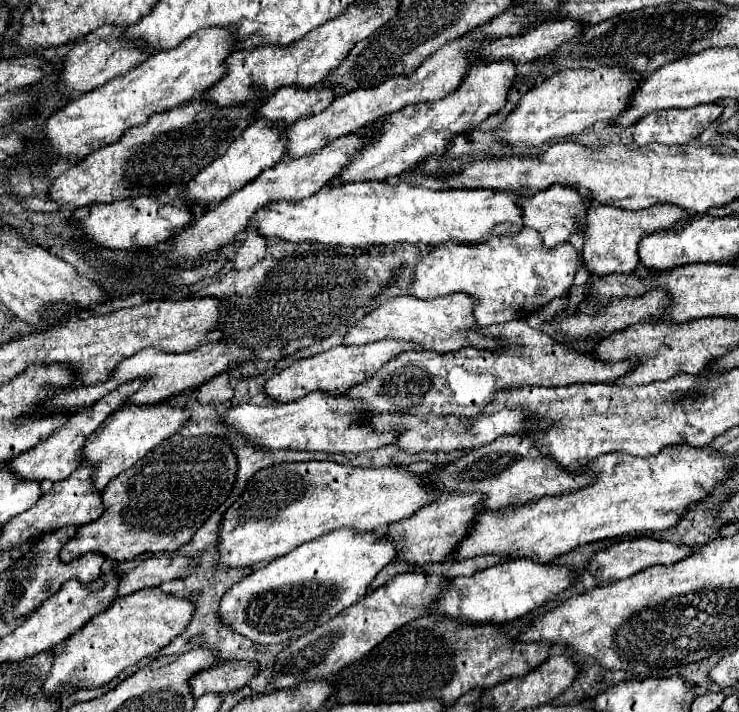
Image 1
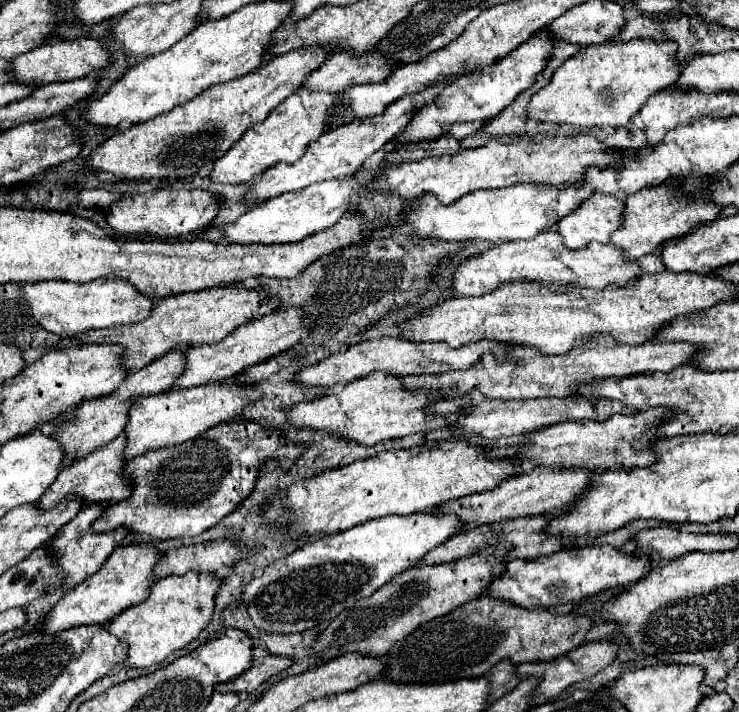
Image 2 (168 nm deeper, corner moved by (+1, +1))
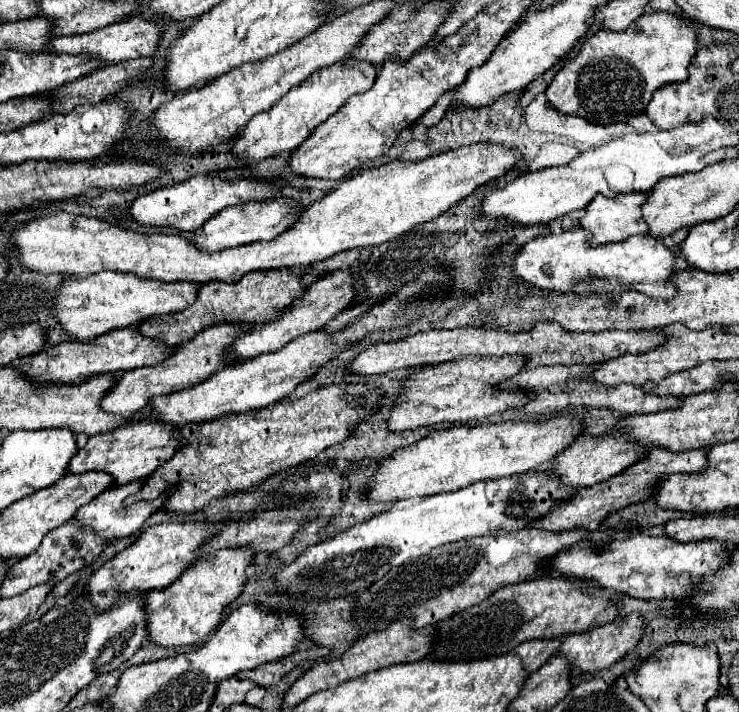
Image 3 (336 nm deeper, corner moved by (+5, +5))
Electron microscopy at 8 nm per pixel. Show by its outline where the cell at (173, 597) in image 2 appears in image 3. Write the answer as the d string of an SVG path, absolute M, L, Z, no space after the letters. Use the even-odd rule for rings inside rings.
M251 547L221 549L213 555L201 557L175 583L161 591L147 593L147 631L149 641L161 647L181 647L197 643L207 637L221 621L223 609L237 601L245 587L245 569L253 563L255 551Z

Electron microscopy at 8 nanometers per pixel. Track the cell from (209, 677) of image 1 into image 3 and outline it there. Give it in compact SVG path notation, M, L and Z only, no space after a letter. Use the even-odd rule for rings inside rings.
M277 661L277 663L265 663L265 665L259 665L259 667L251 669L251 671L243 671L243 673L239 673L239 677L249 677L249 679L255 681L257 685L269 687L269 685L279 683L287 673L289 673L287 667L285 667L281 661Z

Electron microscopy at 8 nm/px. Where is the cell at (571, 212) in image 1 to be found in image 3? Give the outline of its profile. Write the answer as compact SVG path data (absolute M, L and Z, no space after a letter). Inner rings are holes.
M627 193L613 199L597 195L581 219L581 227L593 233L589 243L605 245L625 241L633 235L647 235L649 229L641 215L641 205L645 201L647 193Z

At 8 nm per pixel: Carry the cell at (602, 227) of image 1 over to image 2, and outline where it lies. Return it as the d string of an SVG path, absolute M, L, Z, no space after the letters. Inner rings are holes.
M669 183L657 185L657 187L645 187L639 193L627 195L627 199L623 201L623 221L621 221L621 227L611 233L611 243L621 249L625 259L635 261L643 255L653 253L665 241L683 237L691 233L691 229L695 229L697 225L715 221L719 217L719 211L721 207L713 203L677 201Z

